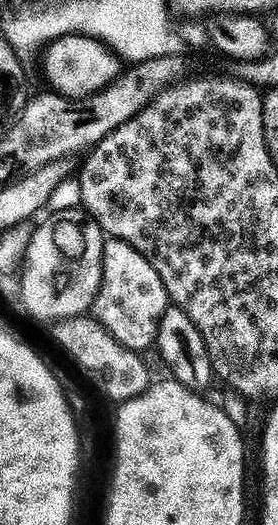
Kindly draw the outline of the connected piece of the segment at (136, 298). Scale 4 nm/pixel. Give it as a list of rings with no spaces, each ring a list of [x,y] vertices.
[[[106,251],[103,255],[105,268],[101,275],[101,289],[97,292],[91,313],[123,348],[141,355],[145,353],[144,349],[153,349],[157,345],[160,322],[171,302],[169,293],[163,287],[163,279],[159,279],[150,264],[140,260],[140,268],[134,268],[131,263],[135,259],[134,254],[123,252],[125,253],[120,255],[118,265],[113,251]]]

